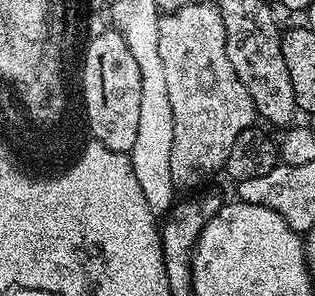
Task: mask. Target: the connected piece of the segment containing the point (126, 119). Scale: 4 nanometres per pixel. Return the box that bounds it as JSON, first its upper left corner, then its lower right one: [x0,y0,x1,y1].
[82,28,140,154]

